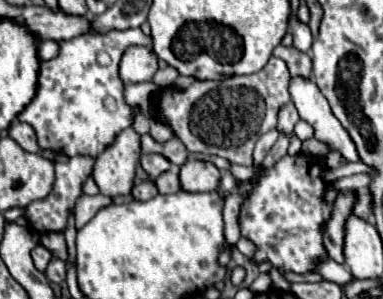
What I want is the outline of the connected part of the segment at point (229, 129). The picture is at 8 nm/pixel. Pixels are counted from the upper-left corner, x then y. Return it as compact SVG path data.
M271 56L267 66L255 74L231 76L219 82L193 82L183 90L163 88L159 92L157 114L171 126L187 152L215 154L231 164L253 166L253 146L259 134L275 128L277 110L291 100L287 92L289 78L287 64Z

